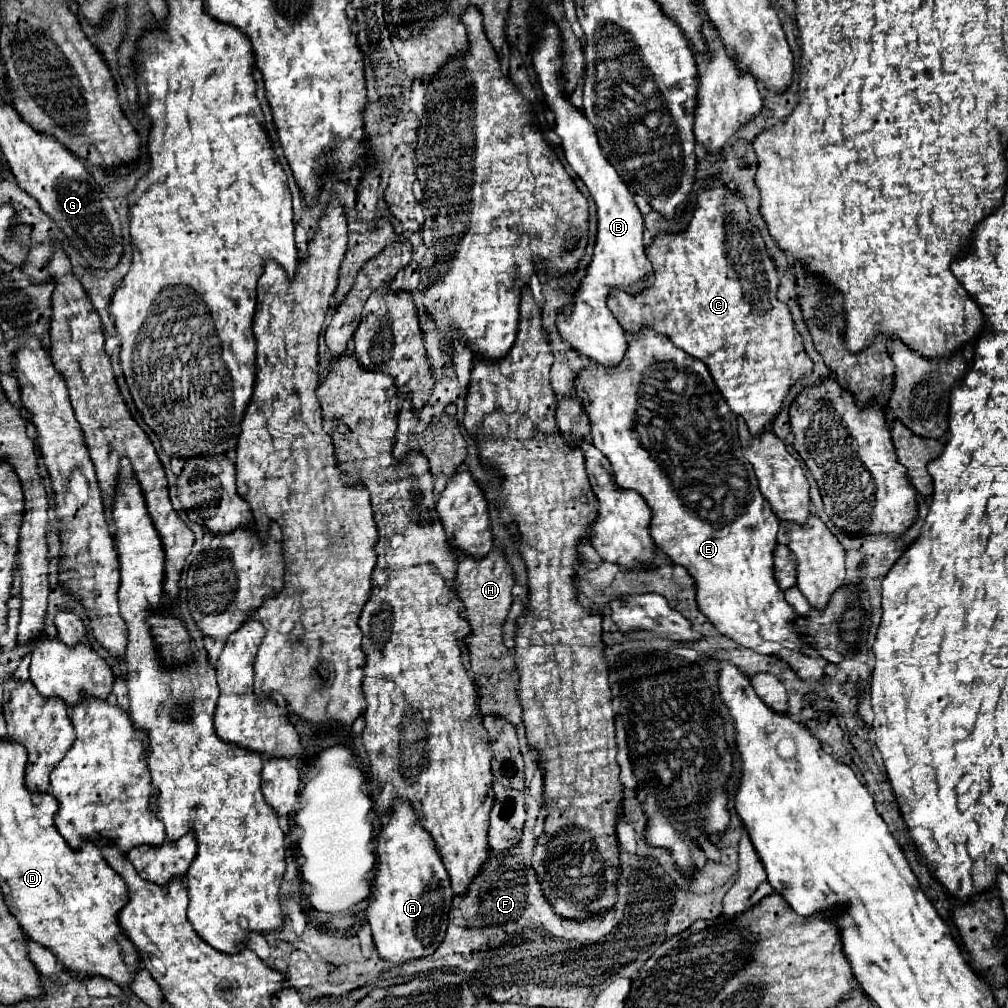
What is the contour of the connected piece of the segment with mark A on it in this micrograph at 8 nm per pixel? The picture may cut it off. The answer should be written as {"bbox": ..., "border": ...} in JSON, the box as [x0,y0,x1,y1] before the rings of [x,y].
{"bbox":[367,799,453,963],"border":[[[395,799],[393,809],[389,811],[389,821],[379,831],[375,879],[371,885],[373,885],[373,891],[367,899],[369,901],[367,921],[371,925],[371,933],[373,933],[373,941],[379,951],[379,957],[391,963],[405,963],[411,959],[431,955],[445,937],[447,913],[451,907],[453,891],[451,891],[447,869],[443,865],[443,859],[437,851],[433,837],[423,829],[423,825],[415,815],[415,809],[405,799]]]}

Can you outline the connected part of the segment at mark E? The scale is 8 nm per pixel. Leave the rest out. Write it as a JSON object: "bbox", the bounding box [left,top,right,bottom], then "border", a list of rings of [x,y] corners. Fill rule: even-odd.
{"bbox":[575,327,827,681],"border":[[[641,327],[639,333],[631,335],[631,341],[627,345],[627,353],[623,357],[623,361],[619,365],[613,367],[605,367],[597,361],[591,361],[589,367],[581,369],[579,375],[575,377],[575,393],[577,397],[585,403],[585,411],[589,415],[589,425],[591,425],[591,441],[593,445],[607,455],[607,459],[611,461],[613,467],[613,475],[619,487],[623,489],[633,489],[639,491],[641,497],[647,501],[653,517],[651,517],[651,537],[655,541],[655,545],[677,565],[683,565],[689,575],[695,579],[695,587],[697,587],[697,605],[701,609],[701,613],[717,627],[719,633],[727,635],[729,639],[733,639],[737,645],[749,647],[755,653],[775,653],[779,655],[783,661],[787,661],[791,665],[791,669],[795,673],[799,673],[801,679],[805,681],[819,681],[823,675],[823,669],[827,665],[825,659],[809,659],[803,657],[799,653],[803,641],[799,639],[801,633],[793,631],[791,621],[795,617],[799,617],[795,613],[795,609],[785,601],[783,591],[777,587],[777,581],[773,577],[773,547],[777,545],[777,529],[779,529],[779,519],[773,513],[771,507],[765,507],[767,501],[761,495],[759,487],[757,487],[757,479],[753,473],[753,467],[747,463],[747,459],[743,457],[741,451],[741,443],[737,439],[737,421],[733,419],[733,413],[727,405],[727,401],[723,399],[723,395],[719,393],[713,377],[709,375],[709,369],[703,361],[689,357],[685,351],[681,351],[679,347],[673,347],[671,339],[659,331],[655,331],[653,327]]]}

